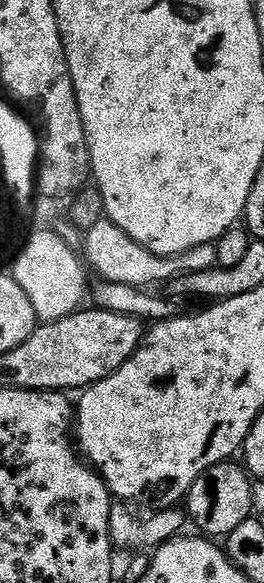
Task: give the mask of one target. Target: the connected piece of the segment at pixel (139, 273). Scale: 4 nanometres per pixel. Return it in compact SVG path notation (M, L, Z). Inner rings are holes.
M109 221L97 223L85 239L86 255L101 278L141 289L149 288L149 283L162 283L165 279L170 281L191 271L207 271L210 267L218 266L218 248L215 244L206 243L177 257L157 255L141 247L135 239L128 237L128 233L124 233L124 229Z

